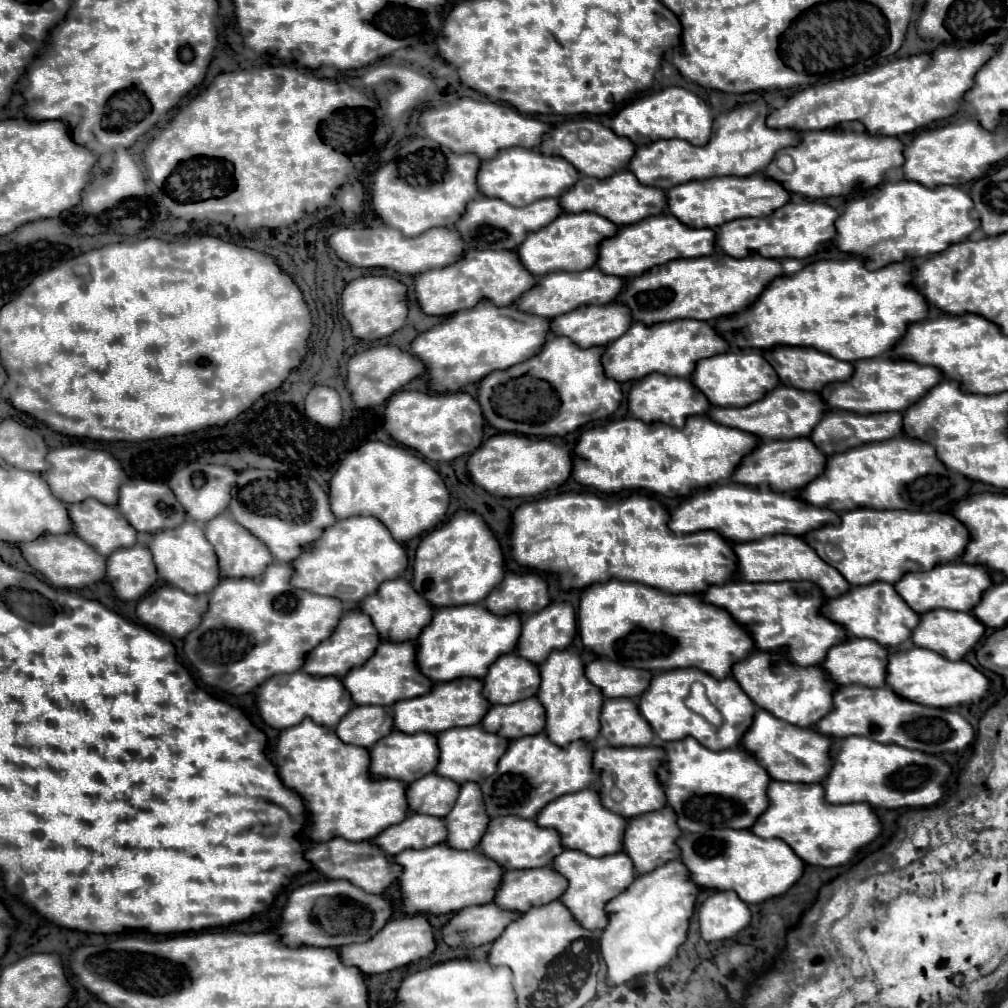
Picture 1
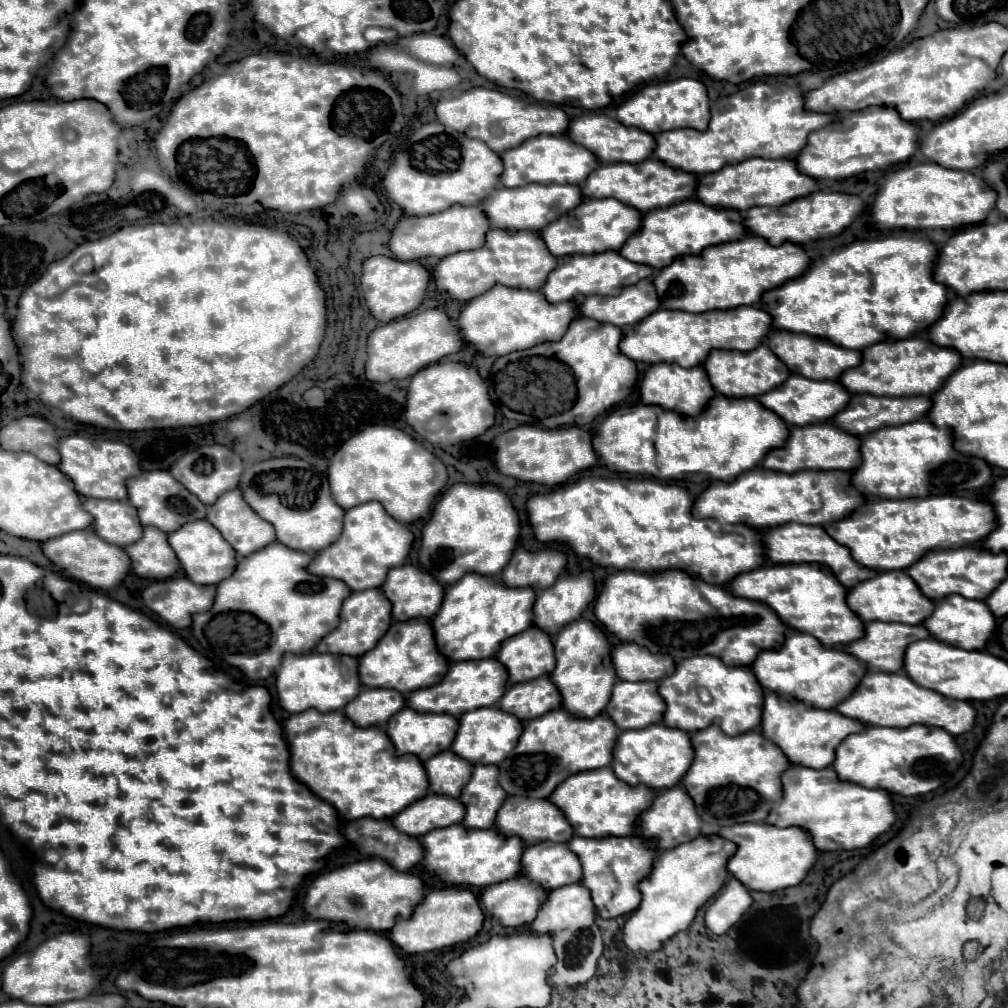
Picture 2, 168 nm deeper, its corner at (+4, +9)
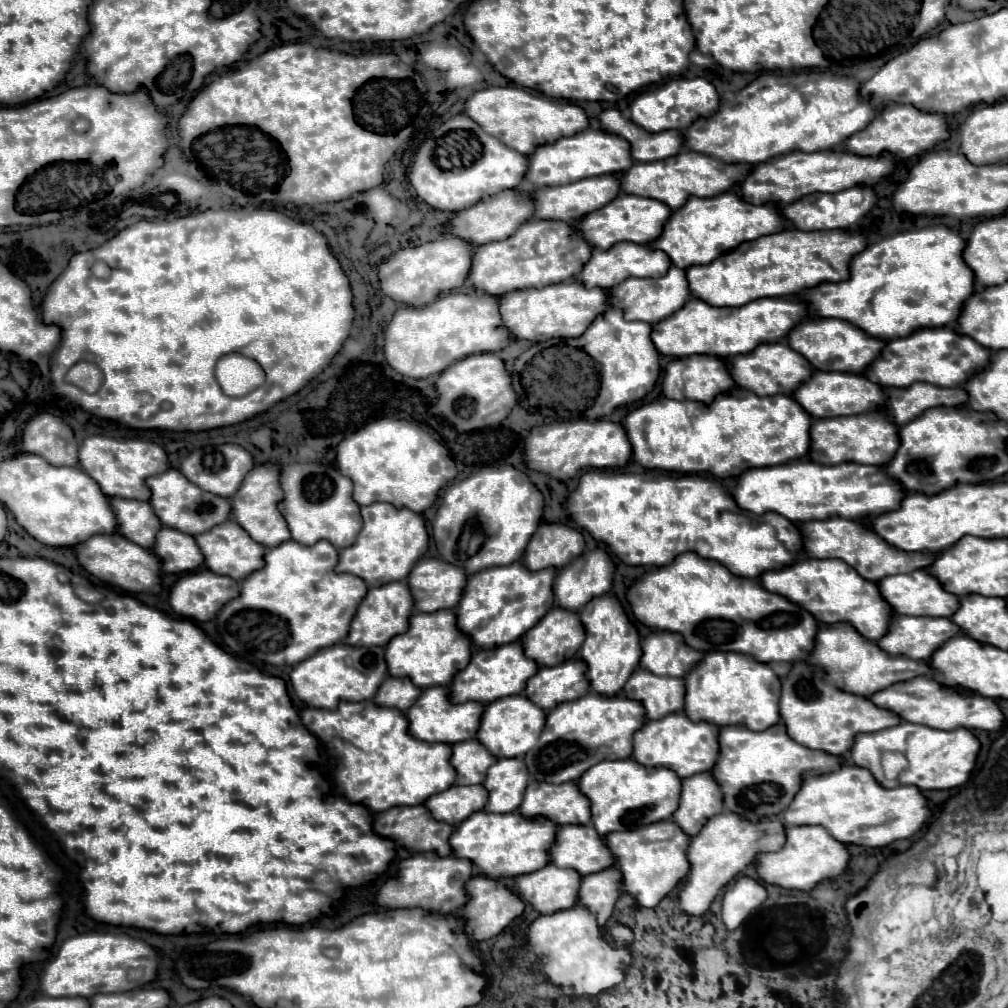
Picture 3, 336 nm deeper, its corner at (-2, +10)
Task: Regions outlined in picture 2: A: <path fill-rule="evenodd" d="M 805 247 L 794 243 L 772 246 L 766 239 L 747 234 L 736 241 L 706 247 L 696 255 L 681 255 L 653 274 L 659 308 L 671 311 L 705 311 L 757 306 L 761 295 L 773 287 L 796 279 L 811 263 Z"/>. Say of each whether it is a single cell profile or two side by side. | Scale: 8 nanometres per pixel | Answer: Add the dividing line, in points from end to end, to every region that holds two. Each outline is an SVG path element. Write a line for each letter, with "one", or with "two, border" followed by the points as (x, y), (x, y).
A: one

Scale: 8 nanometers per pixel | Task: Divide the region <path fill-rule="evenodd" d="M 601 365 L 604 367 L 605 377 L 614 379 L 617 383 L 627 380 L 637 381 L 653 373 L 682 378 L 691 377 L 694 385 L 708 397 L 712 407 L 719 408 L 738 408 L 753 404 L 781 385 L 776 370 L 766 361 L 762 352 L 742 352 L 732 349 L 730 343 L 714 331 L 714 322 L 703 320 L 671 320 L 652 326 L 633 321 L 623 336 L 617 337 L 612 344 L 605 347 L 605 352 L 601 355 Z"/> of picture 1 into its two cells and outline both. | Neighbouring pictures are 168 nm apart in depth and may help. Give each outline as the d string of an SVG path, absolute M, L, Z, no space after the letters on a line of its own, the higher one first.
M680 319L659 322L652 326L633 321L623 336L617 337L612 344L605 347L601 365L604 367L605 377L614 379L617 383L637 381L653 373L689 378L694 374L699 360L731 350L730 343L714 331L714 322L711 321Z
M736 349L699 360L691 379L708 397L712 407L719 408L738 408L753 404L781 385L776 370L766 361L762 352L742 352Z

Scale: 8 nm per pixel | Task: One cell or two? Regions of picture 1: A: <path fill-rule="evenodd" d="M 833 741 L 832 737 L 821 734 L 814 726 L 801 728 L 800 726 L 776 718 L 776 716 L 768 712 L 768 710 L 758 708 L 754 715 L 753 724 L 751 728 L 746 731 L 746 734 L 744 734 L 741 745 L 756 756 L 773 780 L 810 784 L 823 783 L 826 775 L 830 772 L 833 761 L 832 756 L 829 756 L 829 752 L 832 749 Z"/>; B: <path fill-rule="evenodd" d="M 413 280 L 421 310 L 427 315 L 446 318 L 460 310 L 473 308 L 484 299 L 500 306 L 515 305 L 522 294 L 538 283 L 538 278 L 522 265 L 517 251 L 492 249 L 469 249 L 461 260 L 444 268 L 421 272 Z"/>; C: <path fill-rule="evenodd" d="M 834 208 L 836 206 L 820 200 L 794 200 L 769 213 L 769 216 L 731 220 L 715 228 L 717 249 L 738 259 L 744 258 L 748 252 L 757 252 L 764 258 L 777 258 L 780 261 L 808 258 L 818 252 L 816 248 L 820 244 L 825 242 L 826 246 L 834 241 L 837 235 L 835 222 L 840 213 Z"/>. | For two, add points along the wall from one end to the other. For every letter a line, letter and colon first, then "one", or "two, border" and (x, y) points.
A: one
B: one
C: one

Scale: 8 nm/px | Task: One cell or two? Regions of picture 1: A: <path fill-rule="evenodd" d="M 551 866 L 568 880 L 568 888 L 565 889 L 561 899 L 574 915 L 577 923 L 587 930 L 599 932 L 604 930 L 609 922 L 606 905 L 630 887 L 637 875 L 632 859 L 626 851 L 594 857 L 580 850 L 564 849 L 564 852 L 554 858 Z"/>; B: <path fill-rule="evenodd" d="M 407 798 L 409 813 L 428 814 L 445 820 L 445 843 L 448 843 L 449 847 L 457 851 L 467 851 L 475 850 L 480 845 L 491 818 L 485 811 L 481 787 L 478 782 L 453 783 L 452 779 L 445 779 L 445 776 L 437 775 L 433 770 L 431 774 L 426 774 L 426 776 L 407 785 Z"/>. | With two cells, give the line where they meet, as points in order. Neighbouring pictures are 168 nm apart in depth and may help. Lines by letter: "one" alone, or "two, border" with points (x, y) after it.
A: one
B: two, border (461, 784), (455, 802), (443, 819)

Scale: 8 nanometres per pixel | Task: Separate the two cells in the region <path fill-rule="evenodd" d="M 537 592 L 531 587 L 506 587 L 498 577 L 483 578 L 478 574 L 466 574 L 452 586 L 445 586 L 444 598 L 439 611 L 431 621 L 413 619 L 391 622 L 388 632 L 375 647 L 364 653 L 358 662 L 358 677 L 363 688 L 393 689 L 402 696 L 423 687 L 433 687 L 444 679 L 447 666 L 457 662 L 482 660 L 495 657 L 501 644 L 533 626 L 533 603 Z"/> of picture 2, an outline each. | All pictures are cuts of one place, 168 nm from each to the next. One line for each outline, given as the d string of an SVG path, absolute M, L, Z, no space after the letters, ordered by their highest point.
M466 574L452 586L445 586L439 611L432 616L434 645L449 664L495 657L501 644L533 626L533 603L537 592L531 587L506 587L498 577Z
M413 619L391 622L388 632L358 662L358 677L363 688L393 689L402 696L423 687L433 687L444 679L449 662L441 658L434 645L430 621Z

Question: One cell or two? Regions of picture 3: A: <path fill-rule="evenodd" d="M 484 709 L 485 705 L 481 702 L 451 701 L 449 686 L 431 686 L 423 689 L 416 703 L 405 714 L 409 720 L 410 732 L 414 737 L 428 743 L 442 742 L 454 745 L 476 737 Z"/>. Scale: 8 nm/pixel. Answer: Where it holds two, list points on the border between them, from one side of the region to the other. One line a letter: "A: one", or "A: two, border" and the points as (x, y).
A: one

